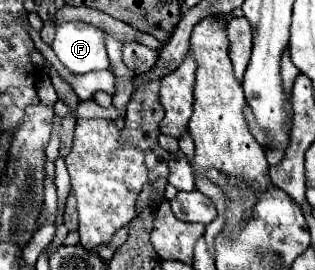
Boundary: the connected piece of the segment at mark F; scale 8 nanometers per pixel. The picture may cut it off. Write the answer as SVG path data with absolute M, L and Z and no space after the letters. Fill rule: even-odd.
M70 21L56 27L52 51L70 73L88 73L108 69L104 31L82 21Z

